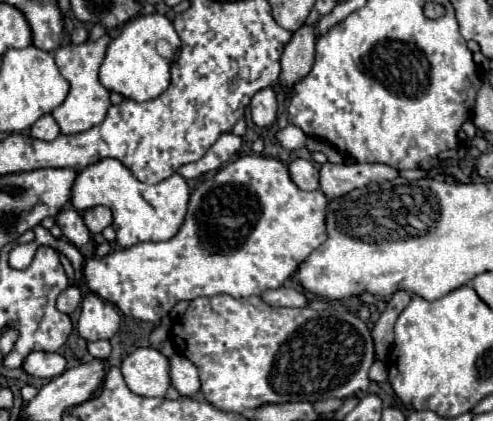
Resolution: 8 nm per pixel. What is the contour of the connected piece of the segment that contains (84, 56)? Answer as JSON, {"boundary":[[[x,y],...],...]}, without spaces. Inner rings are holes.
{"boundary":[[[103,35],[97,41],[85,41],[81,45],[73,45],[73,43],[63,45],[63,47],[59,47],[53,53],[61,75],[71,85],[67,99],[51,113],[55,117],[55,121],[57,121],[57,125],[61,127],[61,133],[65,133],[65,135],[87,131],[87,129],[99,125],[105,119],[105,115],[107,115],[107,109],[111,105],[109,103],[109,91],[99,83],[99,75],[97,73],[99,73],[99,65],[101,65],[101,61],[105,57],[109,41],[111,41],[111,37]]]}

